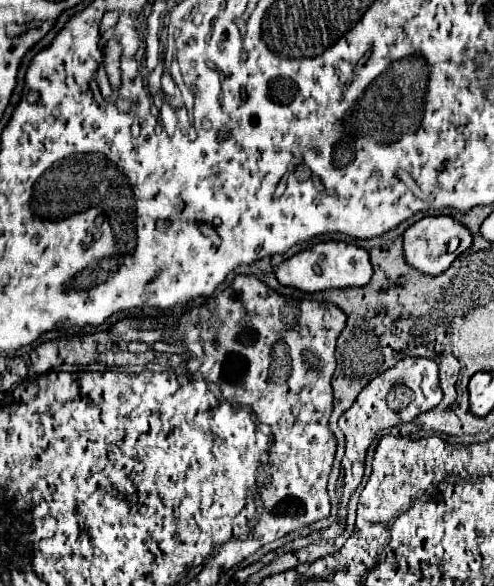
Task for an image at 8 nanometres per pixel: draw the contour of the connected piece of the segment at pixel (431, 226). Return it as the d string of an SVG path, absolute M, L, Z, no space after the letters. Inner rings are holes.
M426 216L406 230L406 234L404 234L404 254L406 254L406 262L410 262L420 272L442 274L454 262L456 256L460 256L466 248L472 246L472 242L474 242L474 238L472 238L470 230L464 224L460 224L458 220L454 220L452 216ZM450 238L460 240L460 246L454 254L448 252Z

